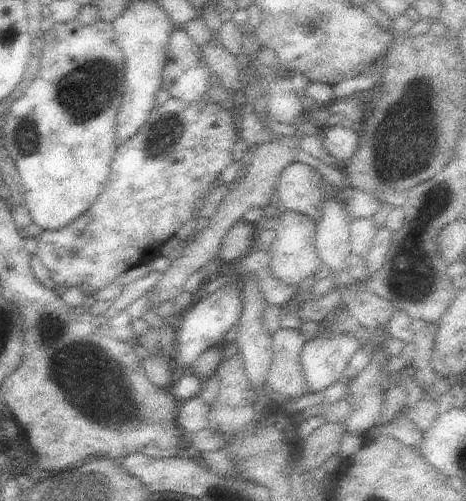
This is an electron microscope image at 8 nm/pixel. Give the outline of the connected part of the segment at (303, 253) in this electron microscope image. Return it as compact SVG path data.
M283 210L280 221L276 224L274 229L274 239L271 241L270 246L270 269L272 269L274 275L284 283L284 285L298 285L300 287L301 282L310 277L316 275L317 269L321 264L315 248L315 231L316 224L310 217L302 215L301 213L292 210Z

